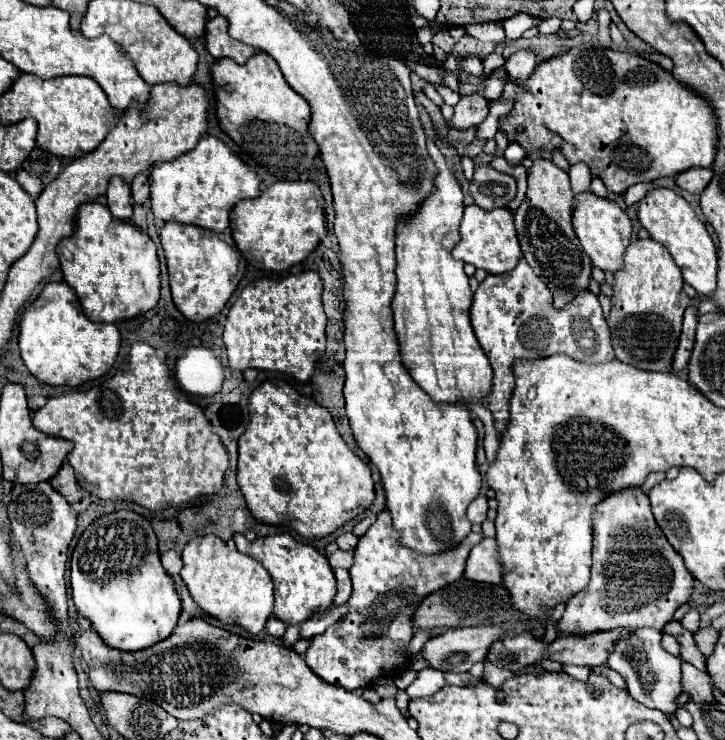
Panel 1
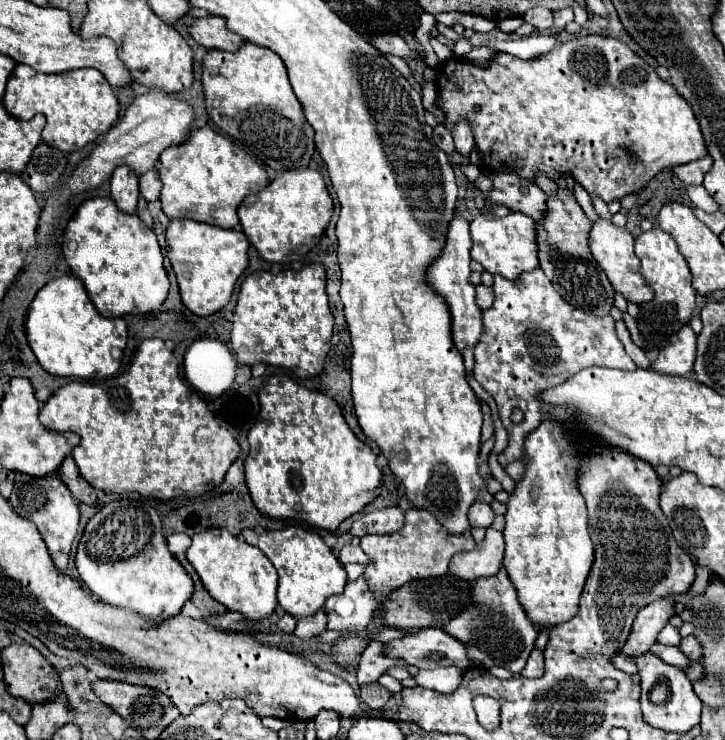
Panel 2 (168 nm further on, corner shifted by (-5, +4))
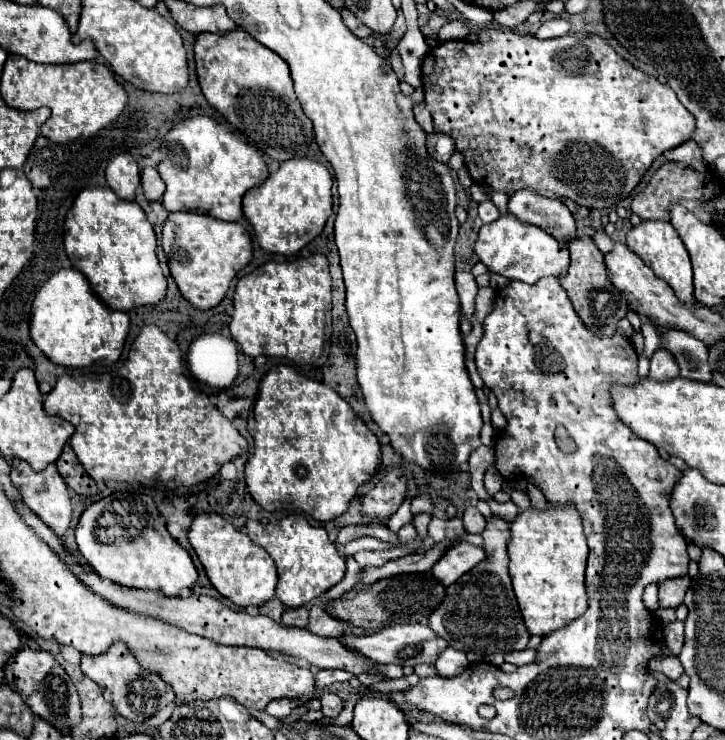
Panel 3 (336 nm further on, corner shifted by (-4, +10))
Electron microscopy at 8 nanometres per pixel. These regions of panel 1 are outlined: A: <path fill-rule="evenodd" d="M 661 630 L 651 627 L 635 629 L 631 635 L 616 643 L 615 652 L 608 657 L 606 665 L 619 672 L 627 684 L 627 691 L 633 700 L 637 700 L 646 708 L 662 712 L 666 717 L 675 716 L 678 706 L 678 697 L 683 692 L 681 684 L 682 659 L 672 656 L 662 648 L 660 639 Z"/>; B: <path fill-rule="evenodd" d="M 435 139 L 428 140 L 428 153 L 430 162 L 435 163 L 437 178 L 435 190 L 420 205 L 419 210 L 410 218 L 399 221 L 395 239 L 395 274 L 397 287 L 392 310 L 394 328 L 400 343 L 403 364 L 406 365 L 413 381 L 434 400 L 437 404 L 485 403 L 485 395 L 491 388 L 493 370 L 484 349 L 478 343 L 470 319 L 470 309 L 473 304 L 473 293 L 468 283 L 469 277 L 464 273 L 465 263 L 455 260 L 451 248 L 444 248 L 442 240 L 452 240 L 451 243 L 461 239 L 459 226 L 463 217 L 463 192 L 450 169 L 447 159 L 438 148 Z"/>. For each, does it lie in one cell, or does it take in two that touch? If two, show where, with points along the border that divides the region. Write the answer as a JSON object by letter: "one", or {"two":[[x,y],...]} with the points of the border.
{"A":"one","B":"one"}

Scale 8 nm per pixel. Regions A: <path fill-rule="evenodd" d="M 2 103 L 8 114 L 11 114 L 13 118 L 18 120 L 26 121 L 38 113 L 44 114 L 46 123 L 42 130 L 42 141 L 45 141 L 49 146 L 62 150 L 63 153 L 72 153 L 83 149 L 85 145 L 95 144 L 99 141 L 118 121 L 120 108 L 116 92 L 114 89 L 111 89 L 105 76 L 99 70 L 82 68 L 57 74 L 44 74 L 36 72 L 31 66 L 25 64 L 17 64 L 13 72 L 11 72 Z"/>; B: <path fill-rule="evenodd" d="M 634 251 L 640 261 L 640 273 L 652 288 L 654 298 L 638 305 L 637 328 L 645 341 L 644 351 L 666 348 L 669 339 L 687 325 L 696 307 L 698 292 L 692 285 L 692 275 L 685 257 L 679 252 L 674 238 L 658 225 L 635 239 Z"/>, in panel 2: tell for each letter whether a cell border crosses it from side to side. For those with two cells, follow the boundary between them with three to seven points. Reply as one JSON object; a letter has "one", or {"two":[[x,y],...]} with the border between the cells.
{"A":"one","B":"one"}

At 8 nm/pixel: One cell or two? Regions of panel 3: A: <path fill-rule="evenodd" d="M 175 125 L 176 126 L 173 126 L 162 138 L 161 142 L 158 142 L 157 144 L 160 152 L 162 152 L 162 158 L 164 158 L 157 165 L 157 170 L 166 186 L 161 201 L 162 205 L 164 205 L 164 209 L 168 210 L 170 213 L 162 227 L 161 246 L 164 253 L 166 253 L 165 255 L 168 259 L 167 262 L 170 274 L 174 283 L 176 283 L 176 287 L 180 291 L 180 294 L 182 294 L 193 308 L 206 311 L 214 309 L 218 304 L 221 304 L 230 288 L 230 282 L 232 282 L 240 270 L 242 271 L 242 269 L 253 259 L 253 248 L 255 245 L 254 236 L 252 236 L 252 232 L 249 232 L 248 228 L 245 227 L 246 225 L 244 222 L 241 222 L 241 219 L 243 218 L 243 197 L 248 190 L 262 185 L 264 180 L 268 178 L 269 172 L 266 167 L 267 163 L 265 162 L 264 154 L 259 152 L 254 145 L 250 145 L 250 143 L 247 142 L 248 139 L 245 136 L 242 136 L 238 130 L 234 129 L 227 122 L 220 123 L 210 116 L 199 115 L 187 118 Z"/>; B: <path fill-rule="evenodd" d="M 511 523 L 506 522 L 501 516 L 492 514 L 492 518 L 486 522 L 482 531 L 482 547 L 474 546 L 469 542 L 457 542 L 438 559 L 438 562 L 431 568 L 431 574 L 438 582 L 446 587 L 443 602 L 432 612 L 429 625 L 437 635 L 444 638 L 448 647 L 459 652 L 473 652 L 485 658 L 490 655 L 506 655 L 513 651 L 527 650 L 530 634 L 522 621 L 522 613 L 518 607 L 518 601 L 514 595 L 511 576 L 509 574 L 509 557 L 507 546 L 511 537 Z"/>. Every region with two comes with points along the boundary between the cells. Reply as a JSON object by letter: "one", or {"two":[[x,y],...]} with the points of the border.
{"A":{"two":[[170,213],[182,210],[198,211],[225,221],[238,220],[240,222]]},"B":{"two":[[482,547],[484,556],[446,587]]}}

